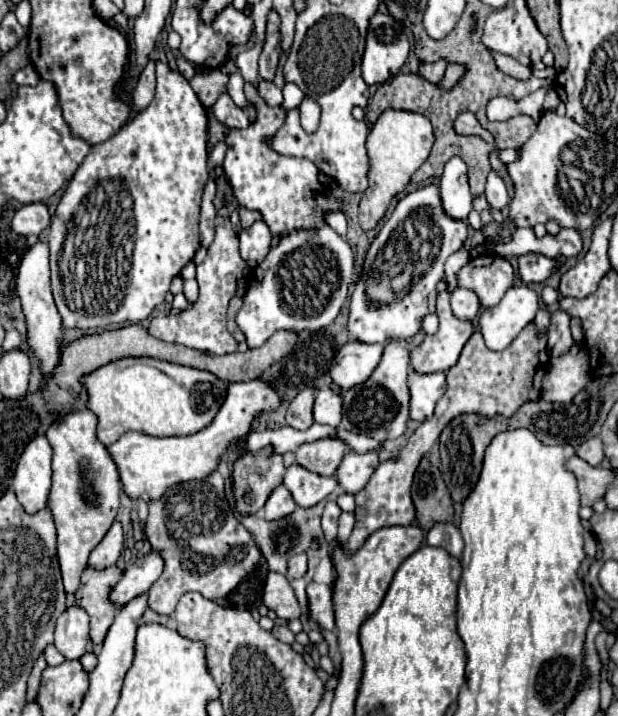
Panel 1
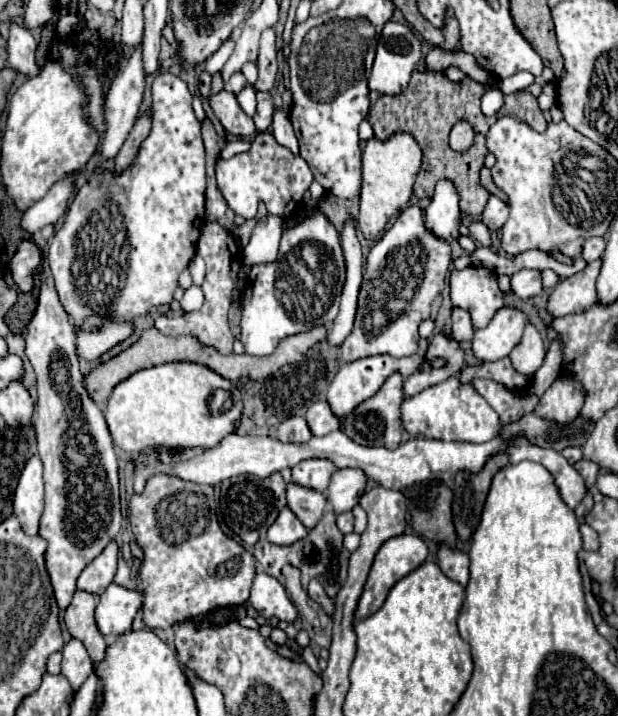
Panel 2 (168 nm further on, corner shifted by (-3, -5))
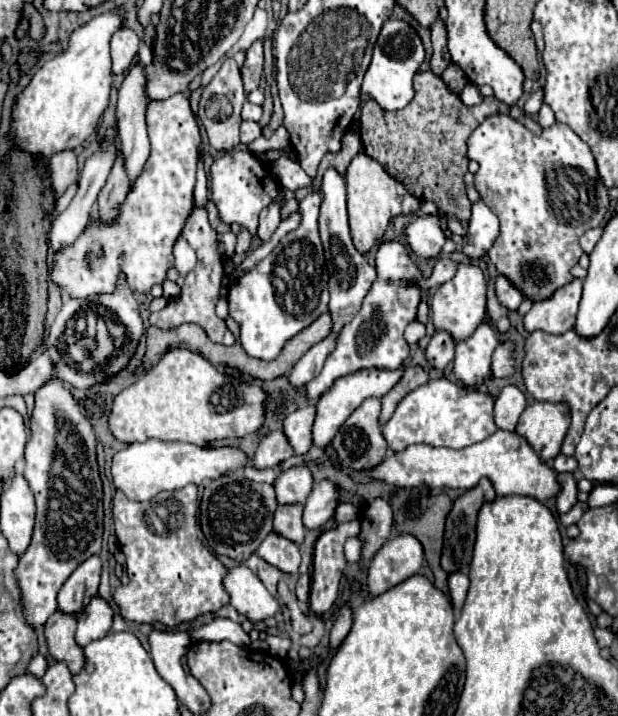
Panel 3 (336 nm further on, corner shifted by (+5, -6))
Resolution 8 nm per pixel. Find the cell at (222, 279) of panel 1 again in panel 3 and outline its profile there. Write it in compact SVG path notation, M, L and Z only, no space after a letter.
M205 209L191 211L191 215L183 227L183 237L197 251L197 265L191 273L185 275L185 283L181 287L179 299L169 301L167 307L161 309L159 313L151 313L151 325L159 327L159 329L173 329L183 323L197 323L207 331L211 341L219 343L223 339L223 333L227 331L225 321L215 315L215 305L219 301L219 287L221 287L221 279L223 279L223 263L221 263L221 255L217 253L217 233L211 229Z

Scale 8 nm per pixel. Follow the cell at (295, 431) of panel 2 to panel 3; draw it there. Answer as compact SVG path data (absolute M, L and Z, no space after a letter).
M271 431L265 435L255 451L253 467L255 469L277 469L285 459L293 455L291 445L287 443L283 431Z

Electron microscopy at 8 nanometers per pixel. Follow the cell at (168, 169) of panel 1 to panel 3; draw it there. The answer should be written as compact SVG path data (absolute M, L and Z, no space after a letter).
M185 93L173 95L171 99L165 99L165 101L151 101L147 105L147 129L151 139L151 155L145 163L141 177L135 183L135 189L127 193L119 219L115 219L111 227L99 227L99 223L89 225L83 231L83 235L75 241L75 247L67 247L63 255L53 255L51 277L59 285L63 295L91 297L97 293L113 291L119 271L127 275L127 285L139 293L149 293L155 283L163 283L163 279L167 277L167 269L173 265L173 243L181 235L181 229L193 211L193 189L197 181L201 133Z

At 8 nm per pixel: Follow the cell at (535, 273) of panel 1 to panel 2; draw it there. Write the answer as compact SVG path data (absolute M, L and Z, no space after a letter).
M519 270L515 276L511 276L511 288L519 298L533 298L543 292L541 284L541 272L539 270Z

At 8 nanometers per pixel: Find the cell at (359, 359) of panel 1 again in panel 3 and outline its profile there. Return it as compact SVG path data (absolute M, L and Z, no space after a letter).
M403 367L399 371L357 371L355 375L345 375L335 381L335 385L317 401L317 417L313 423L313 445L319 449L325 449L337 429L347 421L347 417L367 399L367 397L383 397L391 387L399 381L399 375L403 375Z

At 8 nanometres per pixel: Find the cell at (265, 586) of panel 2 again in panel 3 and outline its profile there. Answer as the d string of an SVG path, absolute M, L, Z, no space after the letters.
M243 565L225 573L223 587L231 597L229 603L249 621L263 621L279 611L277 599L259 583L259 577Z

